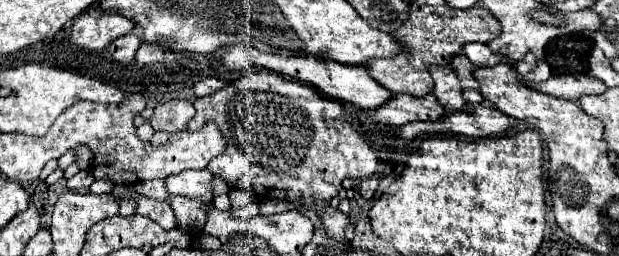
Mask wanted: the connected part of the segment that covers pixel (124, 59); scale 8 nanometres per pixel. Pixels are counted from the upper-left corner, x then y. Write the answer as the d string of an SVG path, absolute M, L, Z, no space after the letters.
M134 34L120 36L108 46L110 54L122 64L132 64L134 62L134 54L136 54L138 48L140 48L140 38L134 36Z

